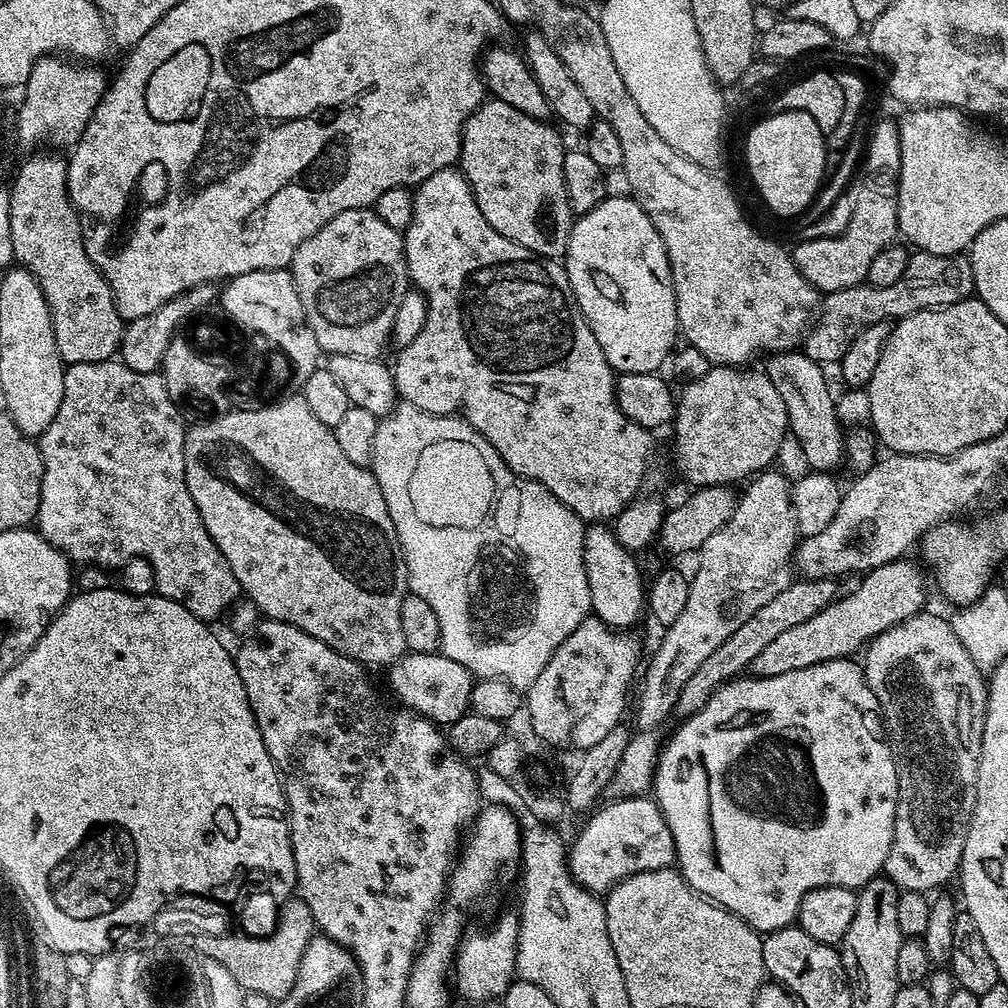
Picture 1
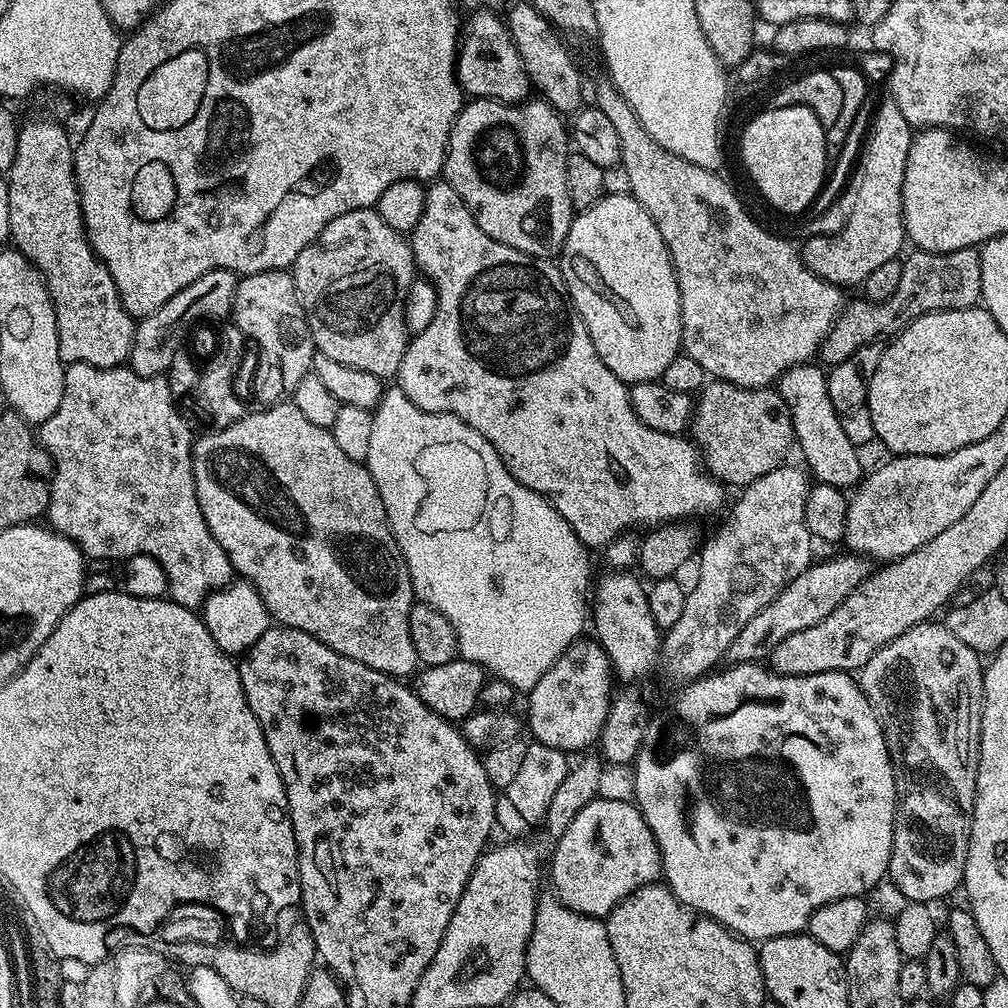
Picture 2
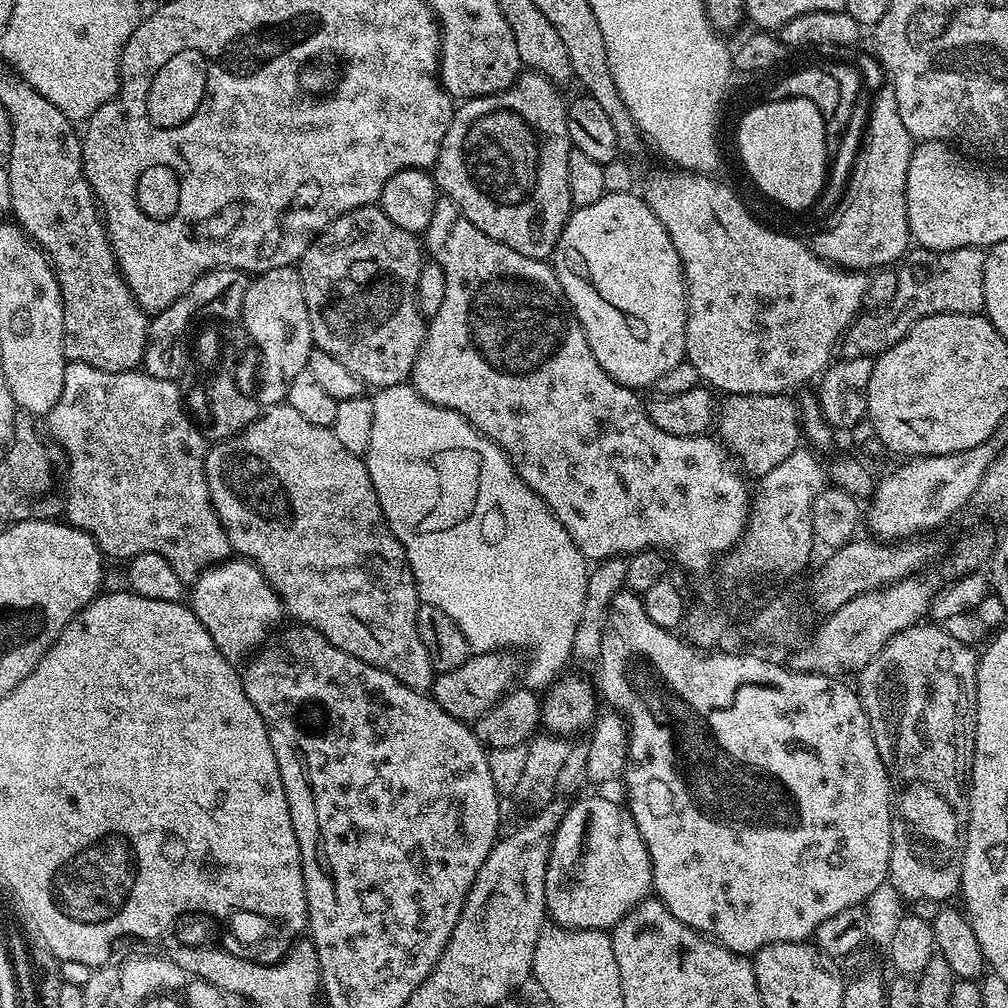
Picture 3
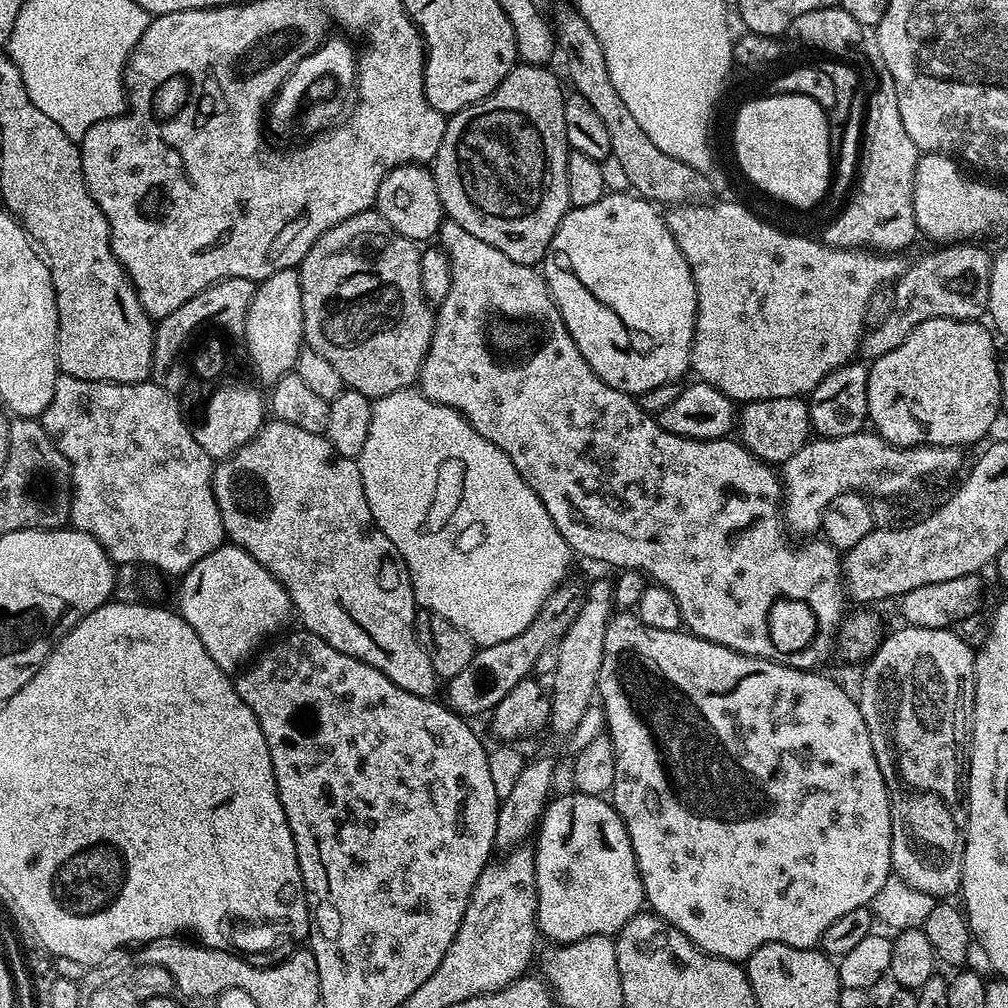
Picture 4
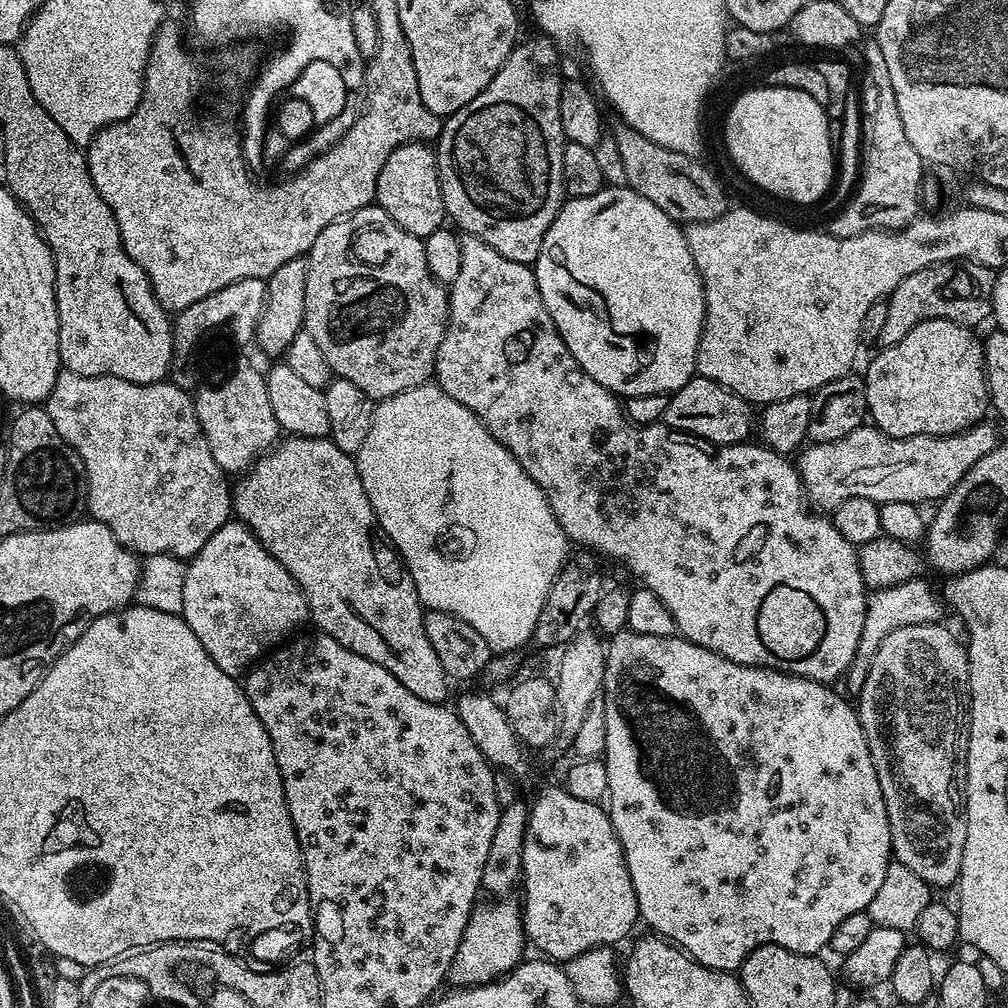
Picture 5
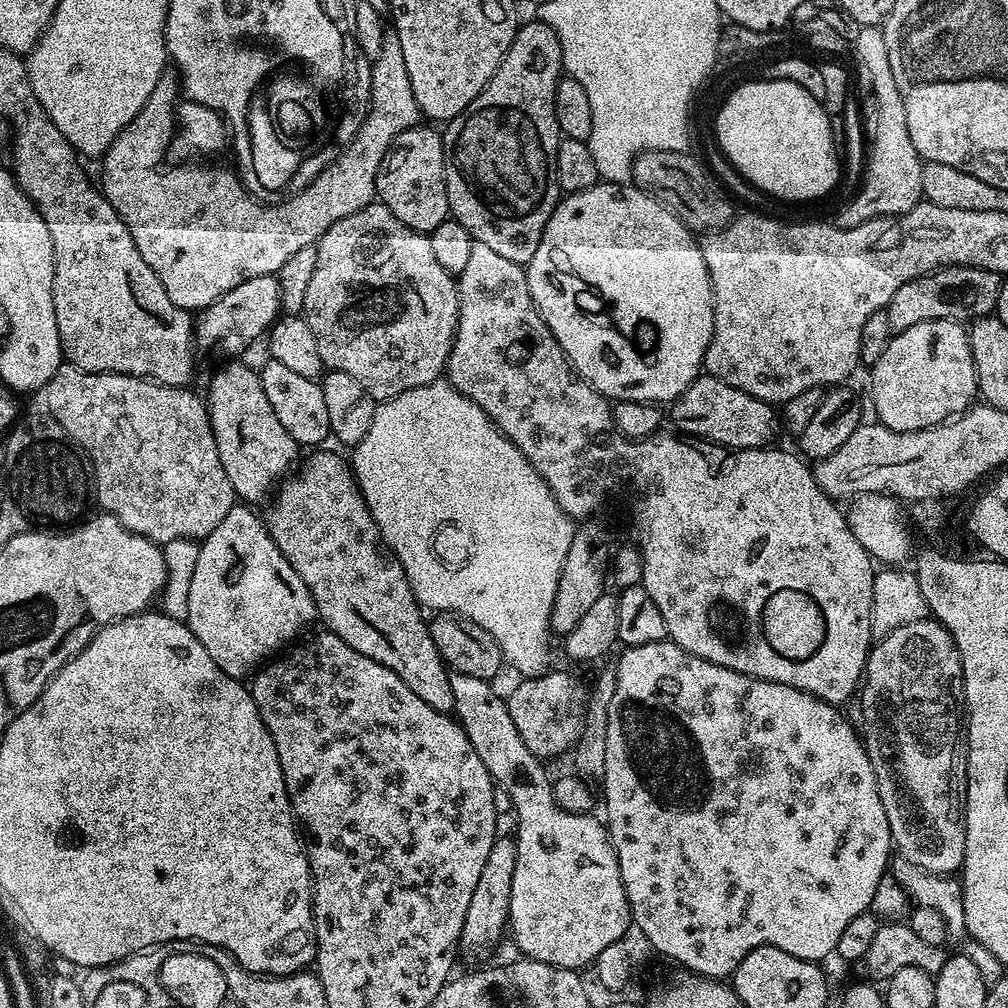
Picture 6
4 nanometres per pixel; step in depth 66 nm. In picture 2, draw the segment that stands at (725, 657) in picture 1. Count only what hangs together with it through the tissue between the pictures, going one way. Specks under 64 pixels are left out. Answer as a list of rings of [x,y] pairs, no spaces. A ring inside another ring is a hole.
[[[843,554],[836,556],[833,560],[826,560],[822,564],[813,562],[794,582],[790,582],[742,630],[738,630],[738,638],[730,642],[727,659],[732,664],[755,664],[763,661],[790,634],[798,630],[806,630],[806,626],[814,626],[814,622],[822,622],[826,614],[830,614],[841,604],[852,591],[870,574],[870,564],[863,556],[855,554]],[[869,567],[869,568],[868,568]]]

